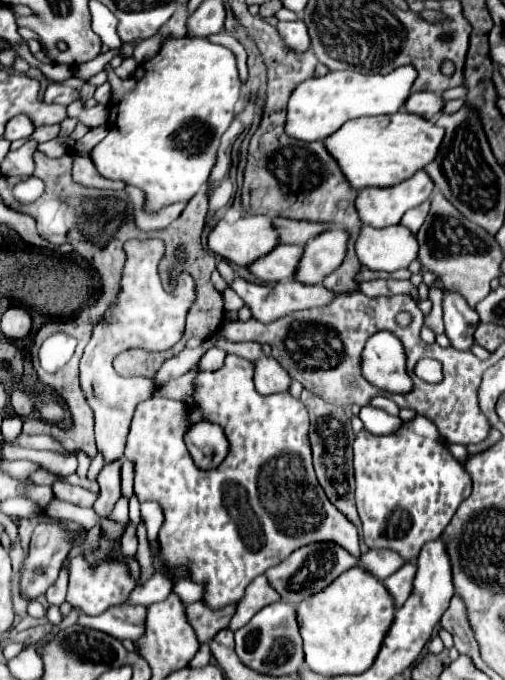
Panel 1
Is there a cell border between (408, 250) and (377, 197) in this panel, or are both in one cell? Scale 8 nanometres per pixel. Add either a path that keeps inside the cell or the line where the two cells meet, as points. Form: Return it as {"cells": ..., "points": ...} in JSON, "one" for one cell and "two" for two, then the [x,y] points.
{"cells":"two","points":[[363,225],[371,226],[374,228],[383,228],[390,227],[400,223]]}

